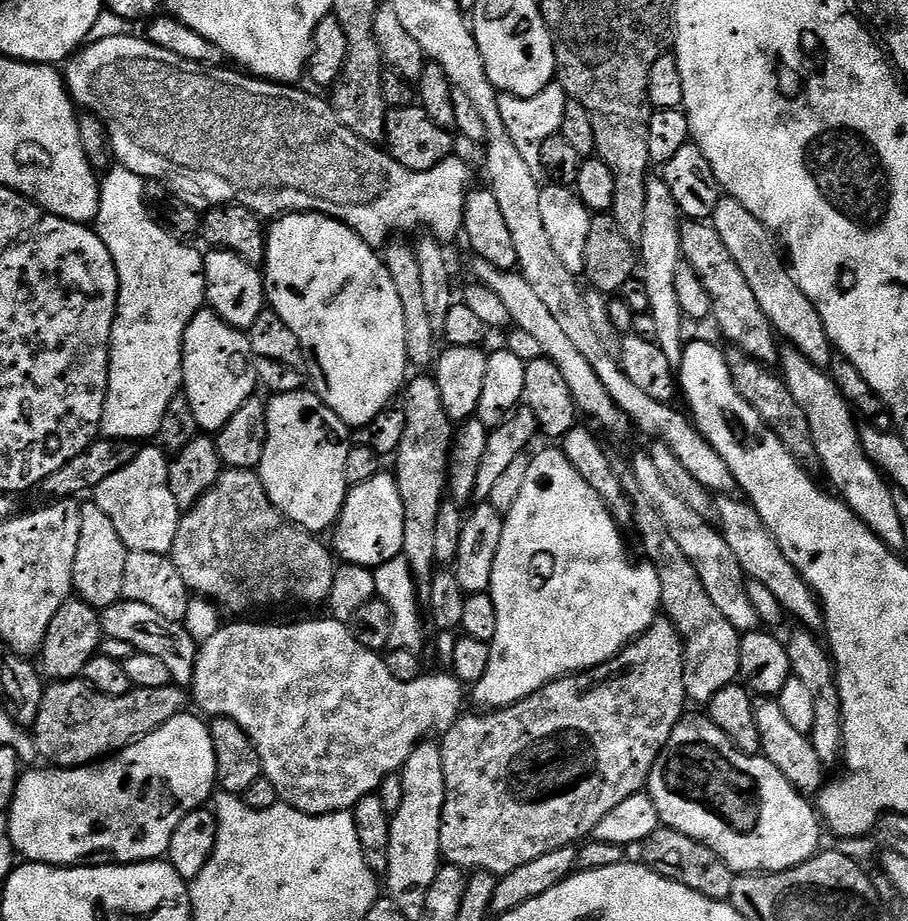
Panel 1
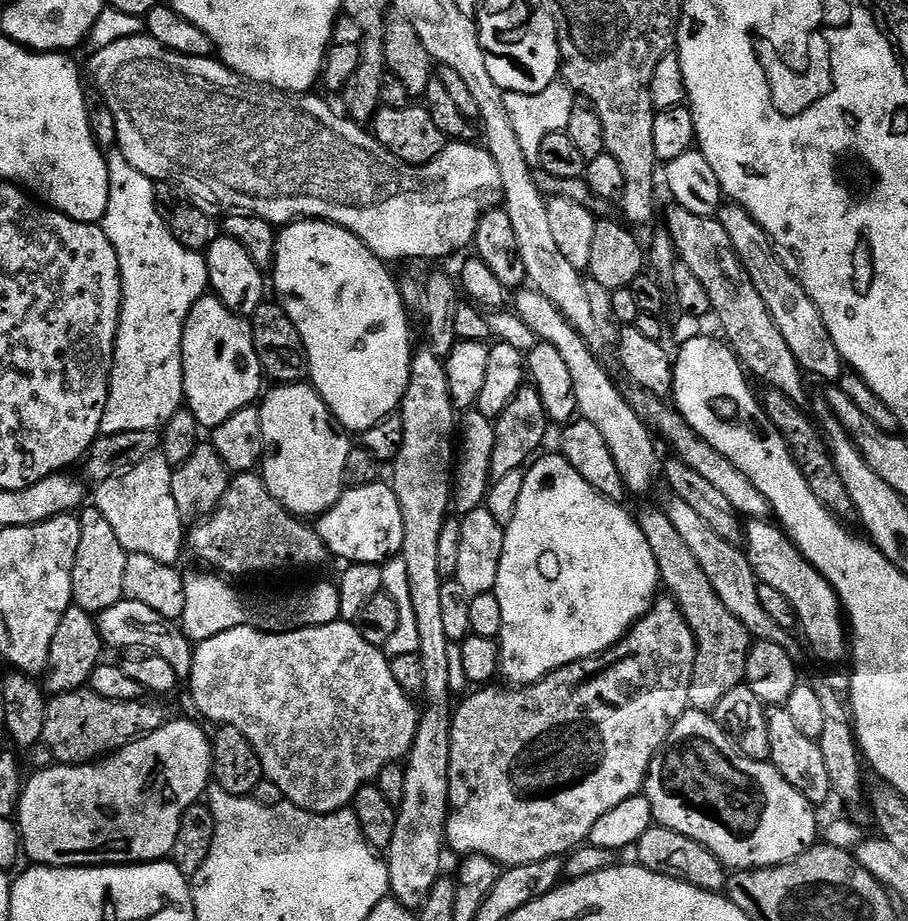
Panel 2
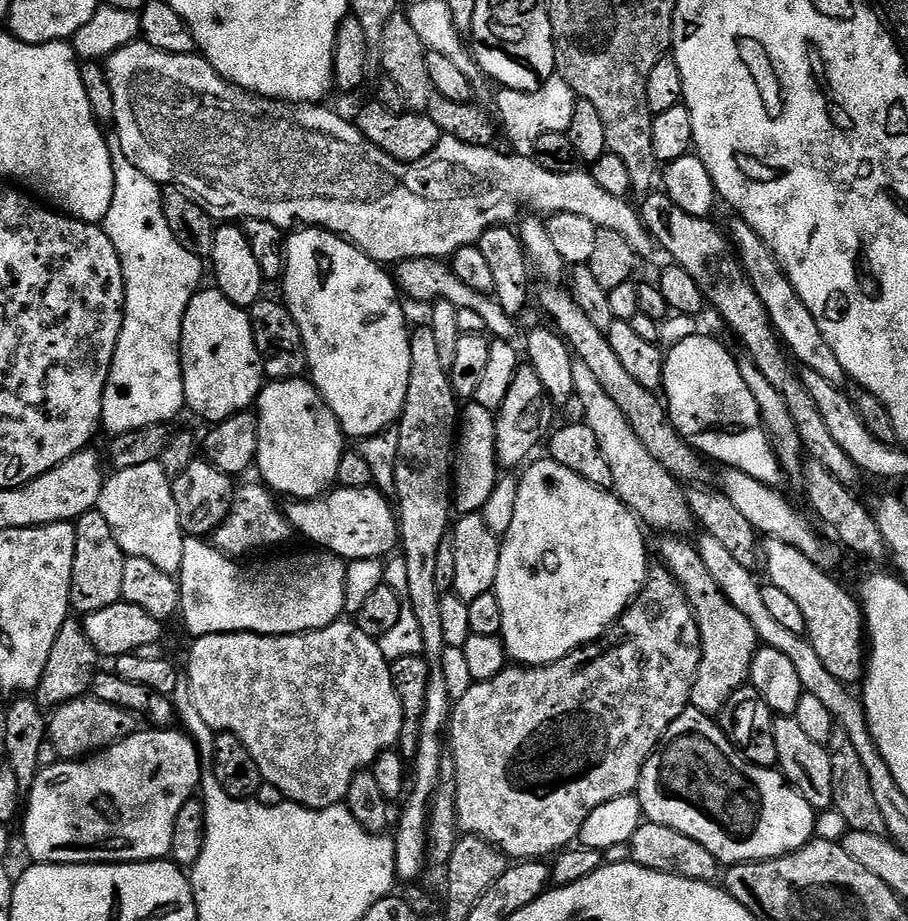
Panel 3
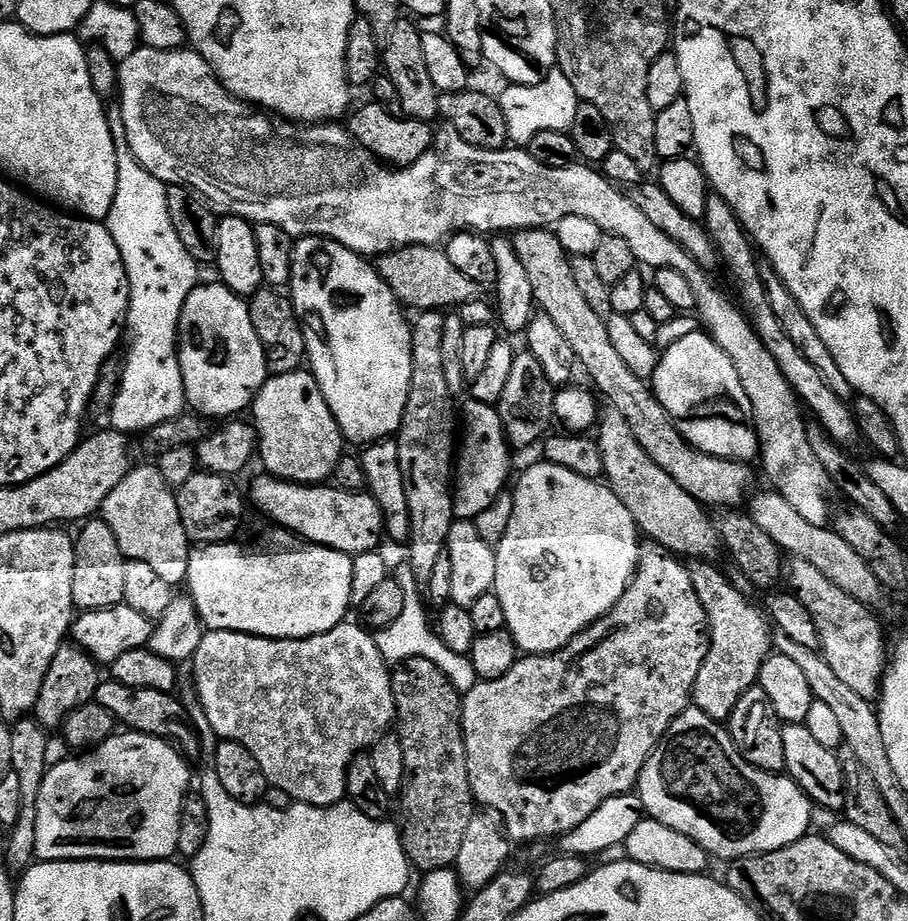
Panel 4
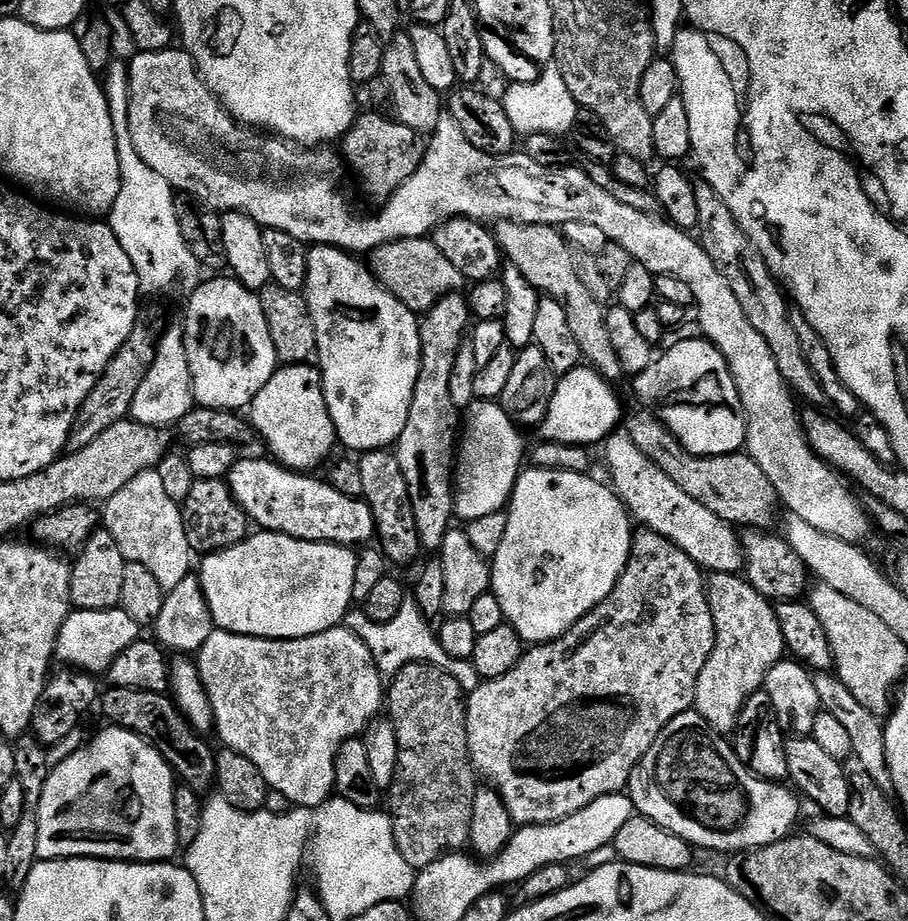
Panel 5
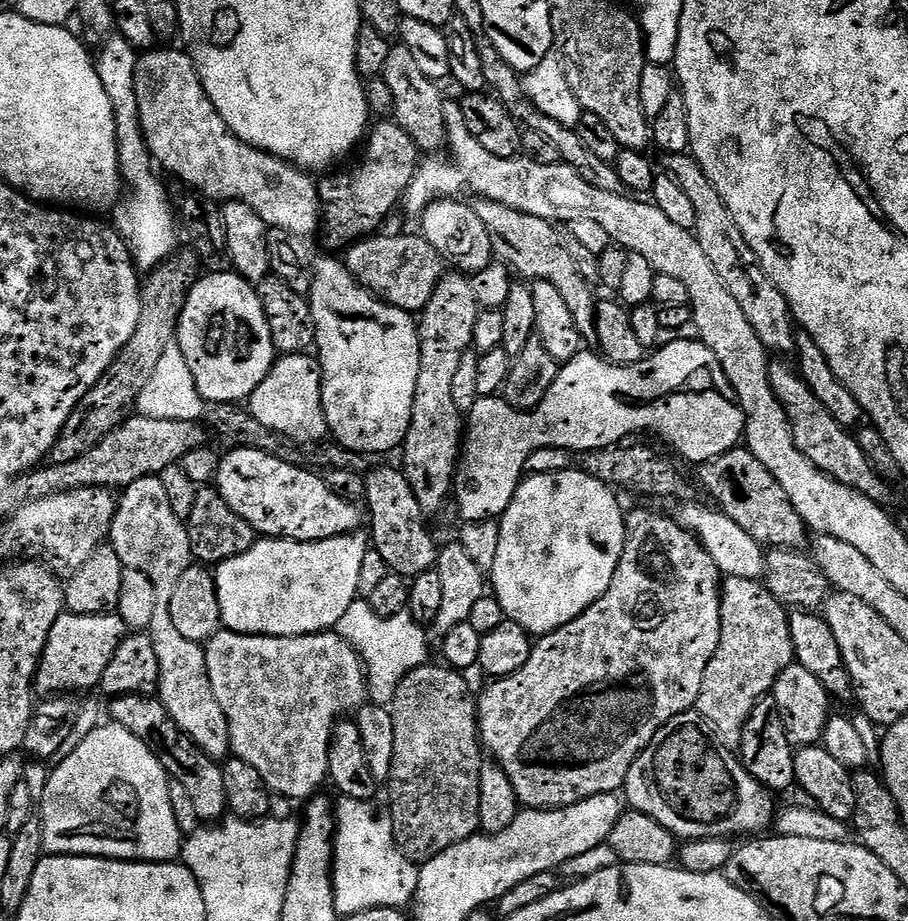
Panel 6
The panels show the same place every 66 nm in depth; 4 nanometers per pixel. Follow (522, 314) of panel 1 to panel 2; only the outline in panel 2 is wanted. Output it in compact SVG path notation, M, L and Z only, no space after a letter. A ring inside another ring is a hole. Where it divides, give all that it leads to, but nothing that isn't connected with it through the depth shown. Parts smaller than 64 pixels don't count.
M531 286L517 291L515 296L514 312L520 316L522 322L530 326L537 341L554 346L554 350L558 350L558 354L562 354L562 359L566 361L566 366L570 369L572 396L576 399L577 413L586 422L591 422L606 438L606 446L610 446L610 454L614 456L618 474L622 474L625 489L629 493L650 491L656 476L658 480L662 472L662 460L660 464L656 457L657 441L654 439L653 429L633 410L624 397L621 385L616 385L619 383L609 375L599 358L588 349L578 330L570 326L570 322L558 310L558 306L550 302L550 298Z

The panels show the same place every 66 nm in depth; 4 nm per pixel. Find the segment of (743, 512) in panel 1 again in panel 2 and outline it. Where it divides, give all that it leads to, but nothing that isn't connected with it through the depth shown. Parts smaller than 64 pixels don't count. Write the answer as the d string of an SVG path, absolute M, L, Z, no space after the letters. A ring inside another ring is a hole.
M749 519L747 521L746 527L743 529L742 532L742 547L745 552L748 553L748 561L750 562L750 566L754 570L754 574L756 575L757 580L760 581L760 583L765 584L766 586L774 586L774 590L779 590L780 593L782 593L785 598L787 598L790 602L790 606L794 606L794 614L796 615L796 622L799 628L799 631L804 631L803 639L806 641L808 639L808 644L810 647L812 647L812 652L814 655L817 656L820 660L825 660L828 664L836 664L839 662L840 659L847 657L850 652L850 632L849 629L846 627L846 617L844 615L844 609L841 605L840 599L838 598L838 594L832 587L830 586L830 582L826 582L826 578L824 575L821 574L814 566L811 564L804 555L799 552L799 550L796 548L796 545L792 543L791 540L788 539L787 532L784 531L783 528L780 527L779 523L771 522L769 519L762 519L762 520L754 520Z

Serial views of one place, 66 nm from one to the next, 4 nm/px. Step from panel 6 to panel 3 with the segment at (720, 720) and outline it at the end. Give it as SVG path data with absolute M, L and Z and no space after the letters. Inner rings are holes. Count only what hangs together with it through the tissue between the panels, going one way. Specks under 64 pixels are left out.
M676 534L665 535L661 540L664 541L660 544L659 563L668 569L686 594L700 631L700 665L692 683L690 704L715 717L724 709L728 699L749 683L748 675L758 647L756 631L735 606L730 606L726 594L718 590L718 582L714 582L710 570L706 570L706 562L702 562L700 549L695 543L687 544Z

